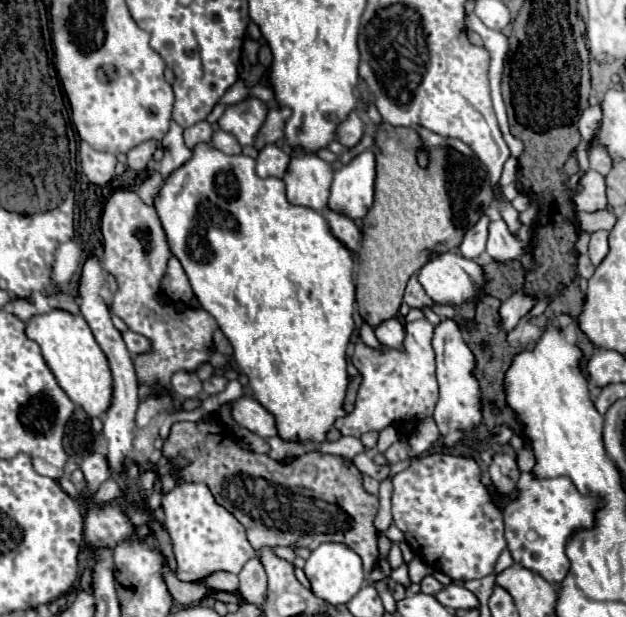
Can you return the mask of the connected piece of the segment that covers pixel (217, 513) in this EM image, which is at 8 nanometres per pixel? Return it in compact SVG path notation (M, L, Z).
M179 481L175 489L161 493L161 507L165 513L165 531L173 543L179 581L195 583L217 571L237 575L243 565L255 557L255 549L247 541L245 527L231 511L217 503L205 483Z

